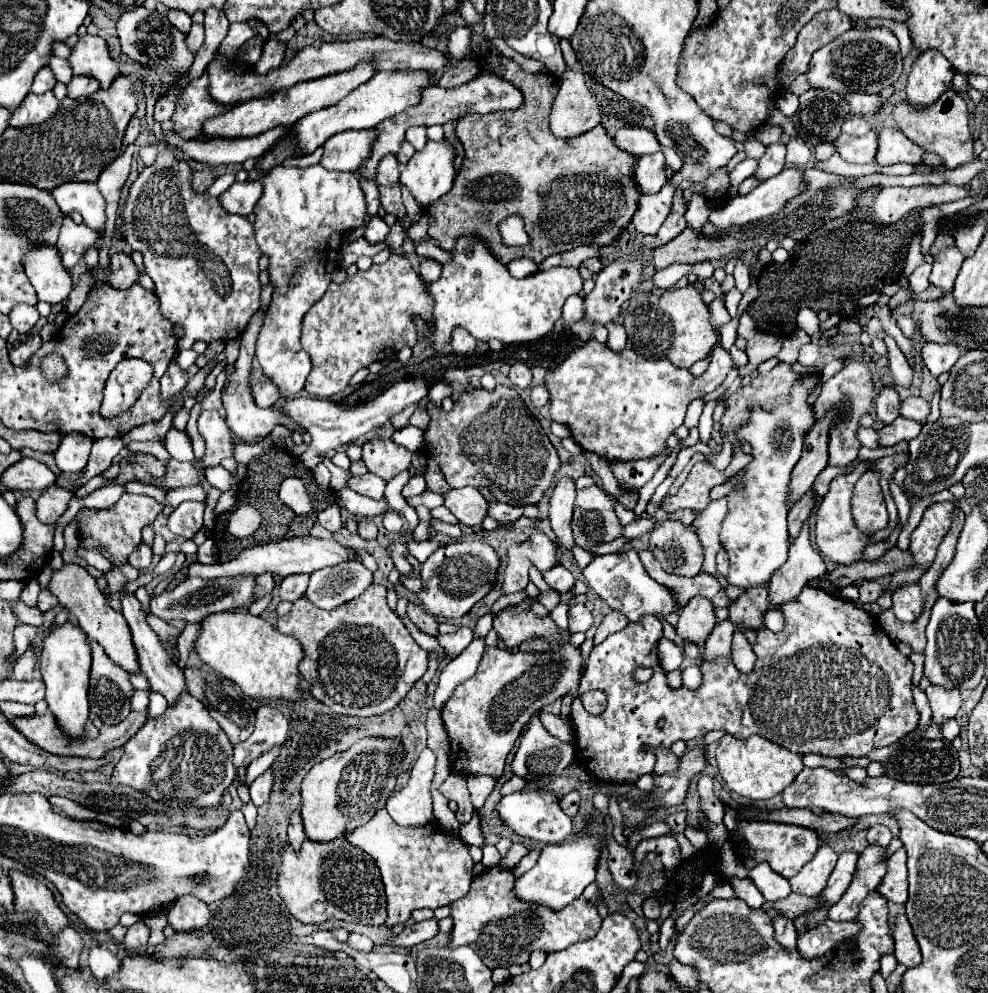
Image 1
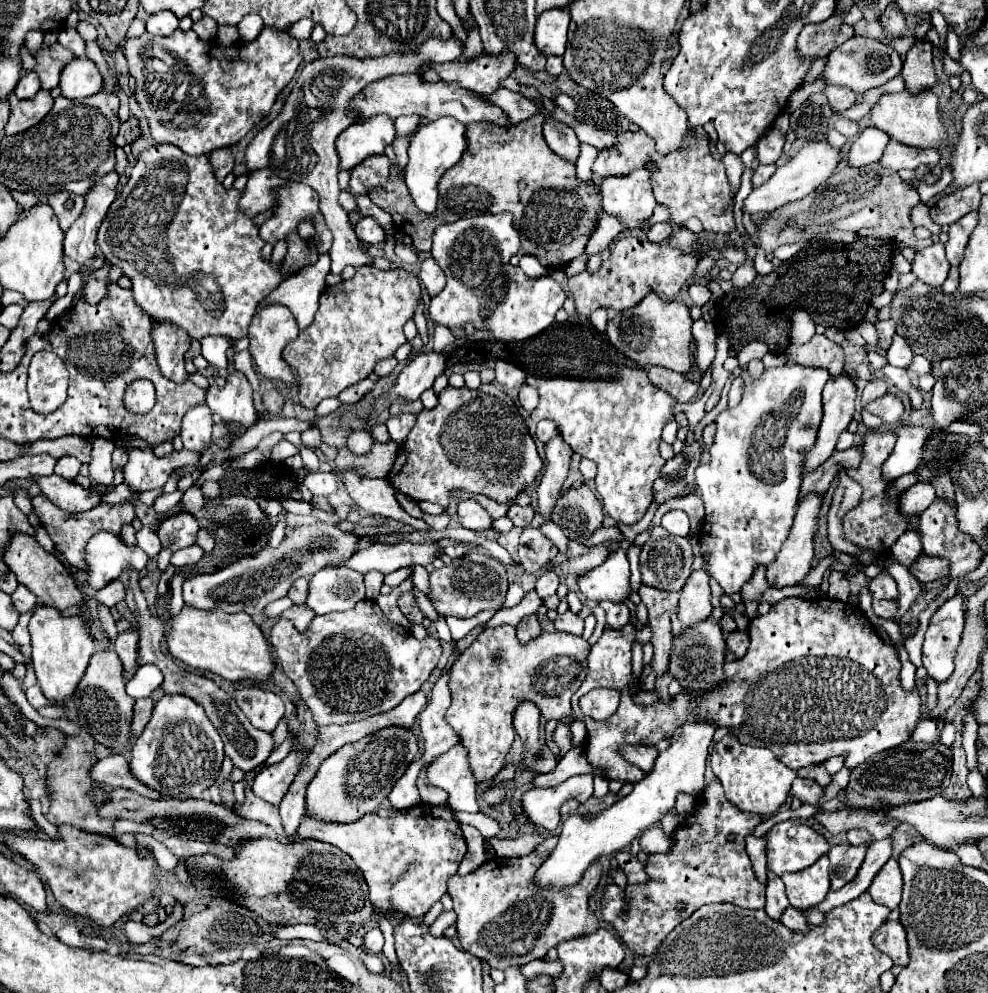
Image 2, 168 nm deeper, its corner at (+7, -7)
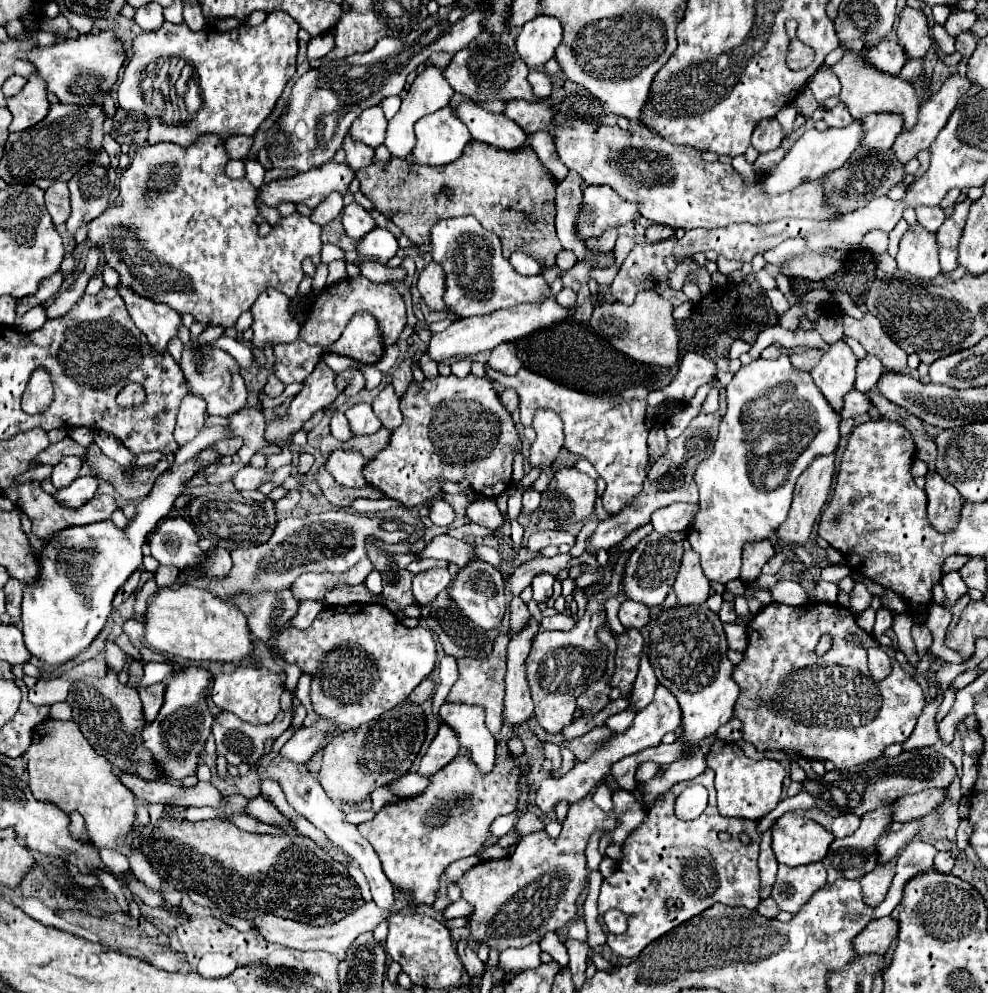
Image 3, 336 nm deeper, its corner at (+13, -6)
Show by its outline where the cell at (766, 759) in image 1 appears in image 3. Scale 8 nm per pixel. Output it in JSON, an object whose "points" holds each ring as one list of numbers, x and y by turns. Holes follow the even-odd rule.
{"points":[[714,742,708,750,708,766,716,772,718,810,728,818,748,818,758,822,776,808,782,794,786,770,778,760,750,760,744,752,730,742]]}

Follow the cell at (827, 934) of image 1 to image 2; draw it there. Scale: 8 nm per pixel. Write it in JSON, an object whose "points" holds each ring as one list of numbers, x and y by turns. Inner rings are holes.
{"points":[[788,907,784,913,782,913,782,923,792,929,794,933,808,933,810,931,810,923,806,921,804,915,800,915,800,911,796,911,794,907]]}

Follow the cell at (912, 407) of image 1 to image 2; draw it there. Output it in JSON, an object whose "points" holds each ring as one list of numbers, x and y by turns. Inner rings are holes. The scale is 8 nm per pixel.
{"points":[[886,393,882,399,872,401,866,409,872,415,882,417,882,421,888,423,888,425,896,425,902,419,902,415,904,415,904,405,902,405,900,397,894,395,894,393]]}

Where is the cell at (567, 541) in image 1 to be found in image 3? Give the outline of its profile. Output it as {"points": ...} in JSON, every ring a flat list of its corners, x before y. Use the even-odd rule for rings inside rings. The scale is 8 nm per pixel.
{"points":[[536,410,532,428,536,430,536,442,530,446,530,464,544,468,552,464,562,448,564,432,562,432,562,420,554,410]]}

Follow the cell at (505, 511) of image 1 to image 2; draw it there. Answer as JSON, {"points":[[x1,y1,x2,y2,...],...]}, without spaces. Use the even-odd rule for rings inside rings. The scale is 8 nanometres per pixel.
{"points":[[512,505,506,515,512,519,512,523,514,523,516,527,522,527,522,529,524,529,524,527,530,525,530,521,532,521,532,517,534,517,534,509,532,509,532,507]]}

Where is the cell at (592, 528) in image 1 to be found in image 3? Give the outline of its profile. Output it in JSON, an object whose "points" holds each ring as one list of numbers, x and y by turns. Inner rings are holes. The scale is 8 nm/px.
{"points":[[562,468,542,492,540,512,558,524,590,518,596,502,596,482,576,468]]}

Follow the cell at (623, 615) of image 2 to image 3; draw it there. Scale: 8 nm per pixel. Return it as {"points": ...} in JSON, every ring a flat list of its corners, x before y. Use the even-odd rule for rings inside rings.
{"points":[[624,600,620,604,620,612,618,618,622,622,624,628,638,628,642,630,646,626,646,622,650,622,650,608,646,604,638,604,632,600]]}

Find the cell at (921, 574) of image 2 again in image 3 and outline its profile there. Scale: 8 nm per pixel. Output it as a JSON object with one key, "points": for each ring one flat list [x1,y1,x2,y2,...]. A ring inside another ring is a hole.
{"points":[[950,556,950,558,946,558,946,562,944,562,944,574,950,572,950,570,960,570,968,560,972,560,972,556,970,558,968,556]]}

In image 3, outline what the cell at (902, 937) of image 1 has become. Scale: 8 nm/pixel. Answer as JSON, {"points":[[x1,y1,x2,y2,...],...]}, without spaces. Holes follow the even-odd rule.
{"points":[[892,916,870,922,858,938,854,938,854,950,858,954,886,954,890,942,898,936,898,922]]}

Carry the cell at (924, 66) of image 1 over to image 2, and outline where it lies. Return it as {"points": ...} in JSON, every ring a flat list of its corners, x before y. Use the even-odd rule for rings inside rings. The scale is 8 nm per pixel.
{"points":[[928,39,916,41,916,45,906,53,902,73,906,91,920,93,936,85,936,71,932,65,932,43]]}

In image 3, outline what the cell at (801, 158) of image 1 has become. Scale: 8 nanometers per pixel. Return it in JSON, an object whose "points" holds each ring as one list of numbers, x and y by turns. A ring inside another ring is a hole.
{"points":[[786,104,786,106,776,114,776,118,778,118,778,122,784,126,784,130,790,130,790,128,792,128,796,116,798,116,798,112,796,112,796,106,794,106,794,104]]}

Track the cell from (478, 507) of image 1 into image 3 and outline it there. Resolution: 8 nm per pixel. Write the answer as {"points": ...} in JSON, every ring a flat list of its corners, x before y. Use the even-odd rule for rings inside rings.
{"points":[[488,498,486,500,480,500,480,502,472,502,468,506,466,516,472,522,476,522,476,524,488,528,488,530,498,530,506,522,506,516,498,510,496,502,494,500,488,500]]}

